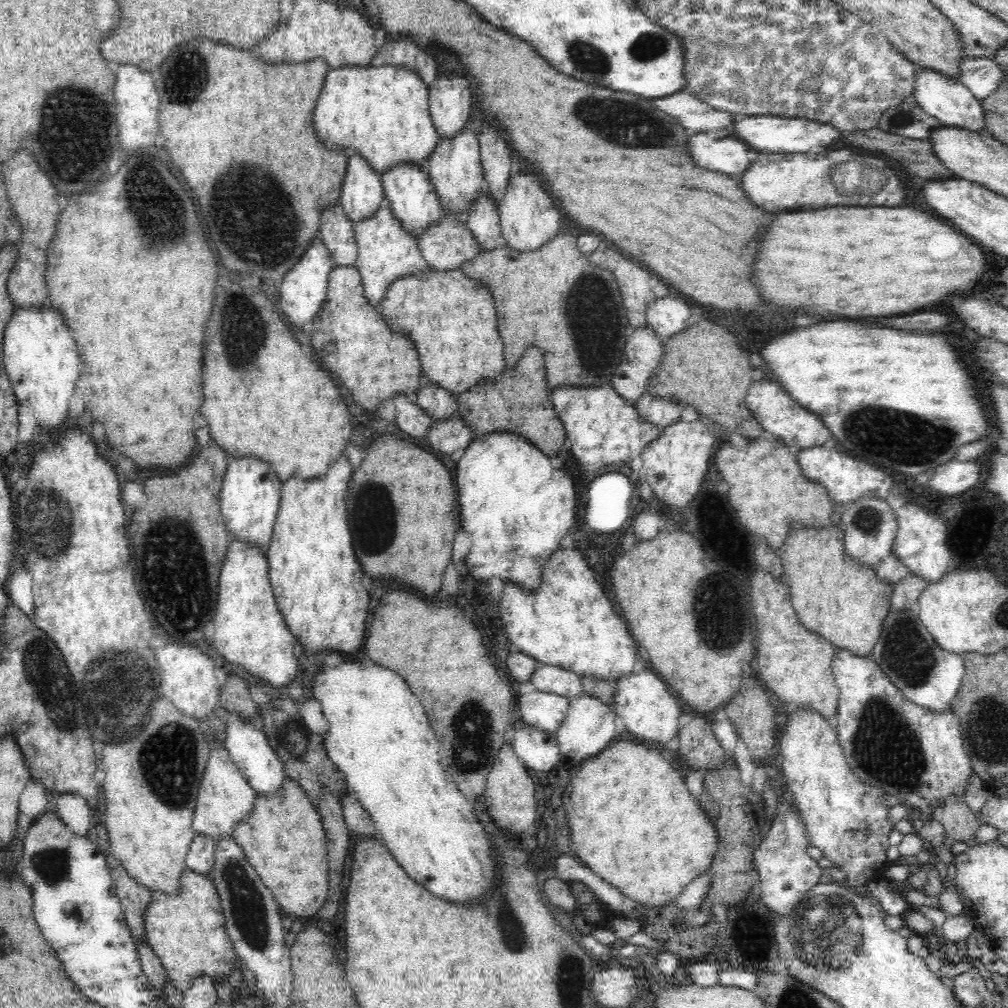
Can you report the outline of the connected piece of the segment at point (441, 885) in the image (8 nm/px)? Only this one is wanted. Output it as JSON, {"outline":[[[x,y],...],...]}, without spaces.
{"outline":[[[346,660],[344,664],[340,664],[338,668],[324,668],[316,678],[314,678],[314,692],[310,694],[320,702],[324,718],[329,722],[327,737],[323,741],[327,755],[331,762],[339,768],[345,775],[345,781],[352,793],[356,796],[359,804],[366,810],[370,816],[376,832],[383,838],[386,848],[396,858],[401,868],[406,868],[406,872],[410,872],[410,876],[414,876],[414,880],[422,880],[428,882],[426,888],[430,888],[430,892],[438,892],[438,896],[446,896],[446,900],[470,900],[470,896],[478,896],[478,892],[486,892],[486,876],[490,876],[490,868],[494,868],[494,862],[490,864],[490,839],[484,832],[482,823],[474,817],[474,804],[469,797],[466,797],[459,791],[457,784],[447,774],[441,763],[439,753],[439,742],[434,738],[435,732],[430,728],[428,718],[424,716],[424,710],[420,706],[420,702],[416,700],[416,696],[410,692],[410,688],[406,686],[406,682],[380,666],[360,666],[354,660]]]}

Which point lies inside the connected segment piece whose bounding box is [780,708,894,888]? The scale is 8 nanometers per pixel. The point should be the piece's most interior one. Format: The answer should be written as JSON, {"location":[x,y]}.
{"location":[844,818]}

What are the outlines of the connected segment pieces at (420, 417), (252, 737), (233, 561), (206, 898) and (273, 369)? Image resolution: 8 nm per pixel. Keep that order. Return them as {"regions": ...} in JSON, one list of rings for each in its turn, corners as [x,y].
{"regions":[[[[407,396],[394,397],[393,401],[398,428],[406,432],[406,435],[414,437],[414,440],[424,440],[434,423],[432,417],[415,400]]],[[[230,711],[228,727],[226,728],[225,749],[234,761],[238,771],[246,777],[246,782],[256,793],[272,793],[282,788],[283,782],[289,777],[285,773],[282,761],[278,758],[274,748],[270,747],[269,740],[262,732],[260,725],[250,723],[248,719],[242,719]]],[[[234,540],[228,546],[228,554],[224,560],[224,566],[221,566],[219,576],[219,587],[217,588],[218,602],[212,622],[212,636],[214,636],[214,648],[224,660],[227,660],[234,666],[242,666],[248,674],[255,676],[257,680],[264,681],[272,688],[282,688],[287,686],[298,672],[298,660],[294,654],[294,635],[286,627],[286,621],[282,613],[278,611],[277,600],[272,592],[272,586],[268,580],[268,561],[267,557],[262,555],[258,547],[252,547],[248,543],[242,543],[242,540]]],[[[186,867],[182,872],[181,892],[176,896],[166,895],[162,891],[152,892],[143,920],[144,938],[160,959],[176,990],[185,993],[198,977],[210,977],[215,986],[232,972],[242,973],[246,969],[226,932],[221,900],[211,878],[191,872]]],[[[233,282],[226,290],[216,288],[214,310],[204,338],[202,382],[204,406],[200,412],[210,428],[212,442],[224,449],[228,459],[266,456],[266,464],[278,468],[282,484],[290,472],[302,472],[302,476],[308,479],[318,479],[326,468],[330,468],[330,460],[334,460],[334,456],[338,456],[338,452],[342,452],[352,438],[350,414],[344,400],[338,396],[336,384],[330,380],[328,372],[320,370],[316,362],[304,356],[302,346],[294,340],[292,332],[286,328],[284,320],[262,292],[246,294]]]]}

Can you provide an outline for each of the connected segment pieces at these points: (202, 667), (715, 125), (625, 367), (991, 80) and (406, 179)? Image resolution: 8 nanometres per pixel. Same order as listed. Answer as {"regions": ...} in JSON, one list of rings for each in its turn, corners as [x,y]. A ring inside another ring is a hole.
{"regions":[[[[174,642],[156,650],[156,660],[162,678],[159,692],[162,697],[172,701],[178,711],[199,722],[208,719],[218,710],[221,689],[214,674],[214,662],[207,655],[204,656],[190,644]]],[[[684,89],[678,90],[666,98],[670,98],[670,100],[654,100],[654,104],[658,104],[658,108],[662,108],[662,112],[670,112],[670,116],[676,120],[682,120],[682,124],[686,124],[686,128],[690,128],[690,132],[726,130],[736,119],[733,114],[712,108]]],[[[650,327],[630,332],[622,360],[611,378],[612,387],[627,402],[638,404],[647,392],[647,384],[663,360],[661,340]]],[[[965,57],[958,66],[958,80],[978,100],[986,98],[1000,82],[1006,80],[1002,67],[991,57]]],[[[398,163],[395,167],[381,176],[384,198],[394,217],[400,221],[402,228],[418,240],[422,232],[427,231],[436,224],[442,214],[442,207],[438,201],[434,185],[428,180],[427,170],[422,170],[412,163]]]]}

